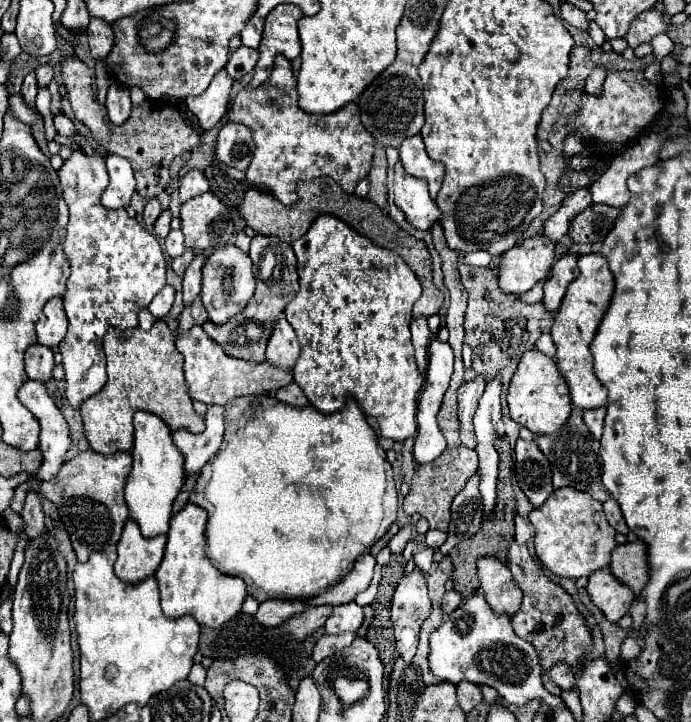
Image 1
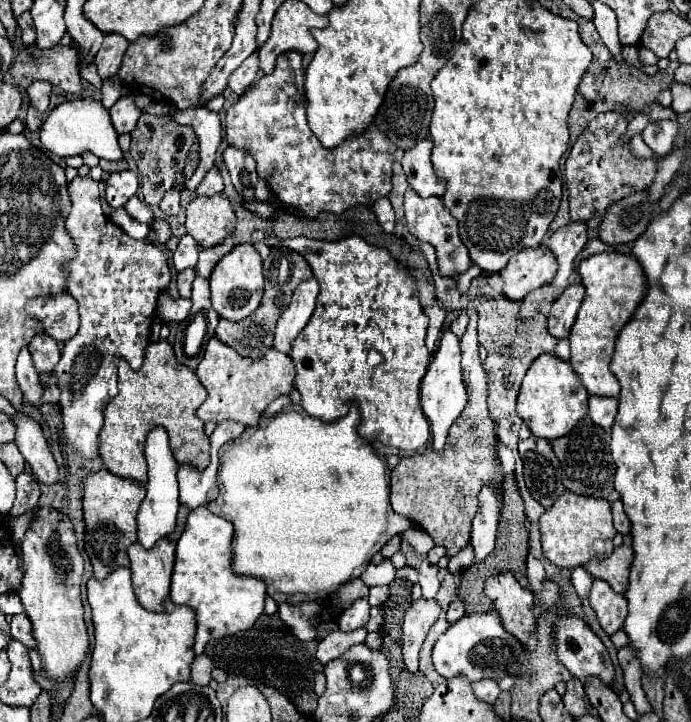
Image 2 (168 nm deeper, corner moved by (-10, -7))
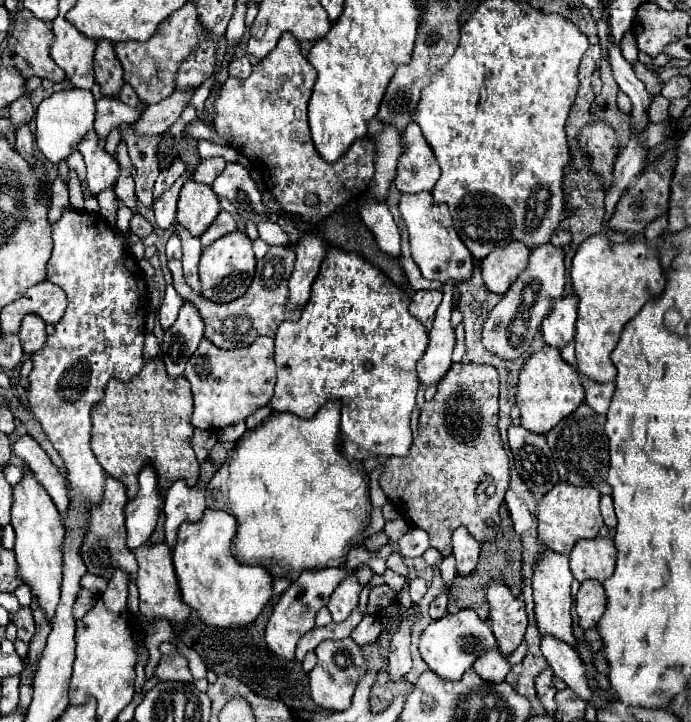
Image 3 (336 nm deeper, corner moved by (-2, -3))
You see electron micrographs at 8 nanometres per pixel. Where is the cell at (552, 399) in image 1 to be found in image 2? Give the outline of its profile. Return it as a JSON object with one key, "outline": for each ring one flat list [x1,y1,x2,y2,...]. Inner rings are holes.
{"outline":[[539,355,531,363,523,379,517,399,517,413,529,425,535,437,553,441,567,435,577,425,577,421,587,413,587,399,589,399,587,389,583,389,583,383,579,381,577,373,567,361,555,355]]}

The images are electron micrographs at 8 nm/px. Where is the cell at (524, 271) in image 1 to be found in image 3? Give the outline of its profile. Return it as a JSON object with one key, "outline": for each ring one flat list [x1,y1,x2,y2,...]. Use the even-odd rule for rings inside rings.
{"outline":[[513,241,507,247,493,249,481,261,481,273,491,293,507,293,513,281,527,269,531,249,521,241]]}

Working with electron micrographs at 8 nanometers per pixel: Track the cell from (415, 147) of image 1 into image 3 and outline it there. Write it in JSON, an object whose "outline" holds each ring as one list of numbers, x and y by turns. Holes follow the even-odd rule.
{"outline":[[415,121,405,129,401,143,403,153,399,155,395,175,397,189,401,193,431,191,441,175,441,169]]}

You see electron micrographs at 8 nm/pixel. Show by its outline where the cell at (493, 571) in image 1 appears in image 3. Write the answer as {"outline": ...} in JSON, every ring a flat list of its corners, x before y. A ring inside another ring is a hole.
{"outline":[[493,579,485,587,485,593,491,607,489,619,493,621,493,633,497,637,501,653,507,655,523,643,529,623,525,603,521,597,515,597,503,581,497,579]]}

